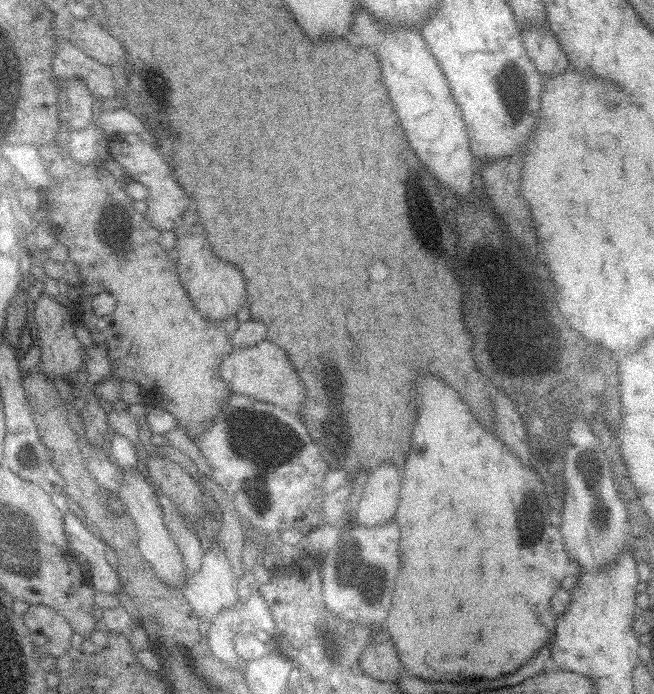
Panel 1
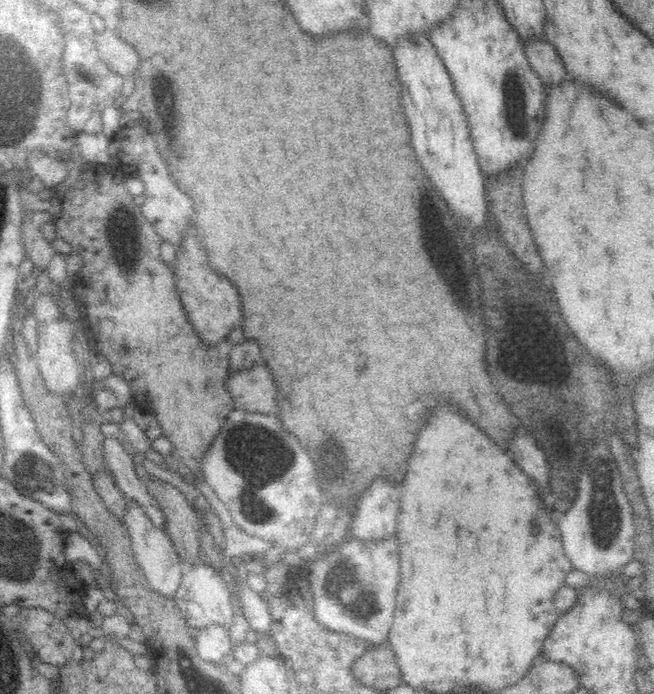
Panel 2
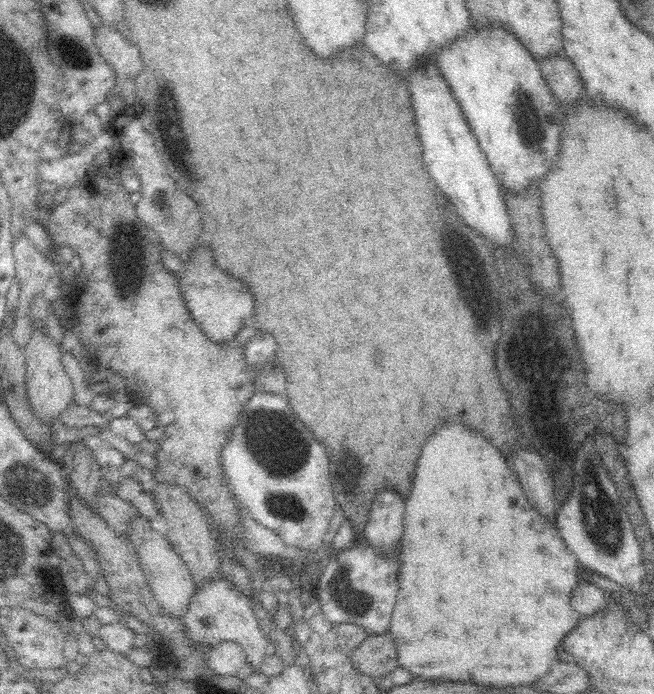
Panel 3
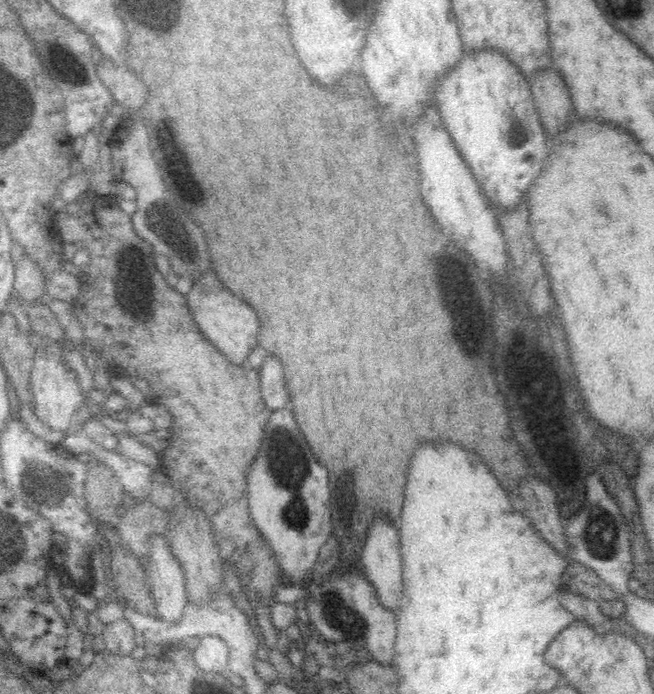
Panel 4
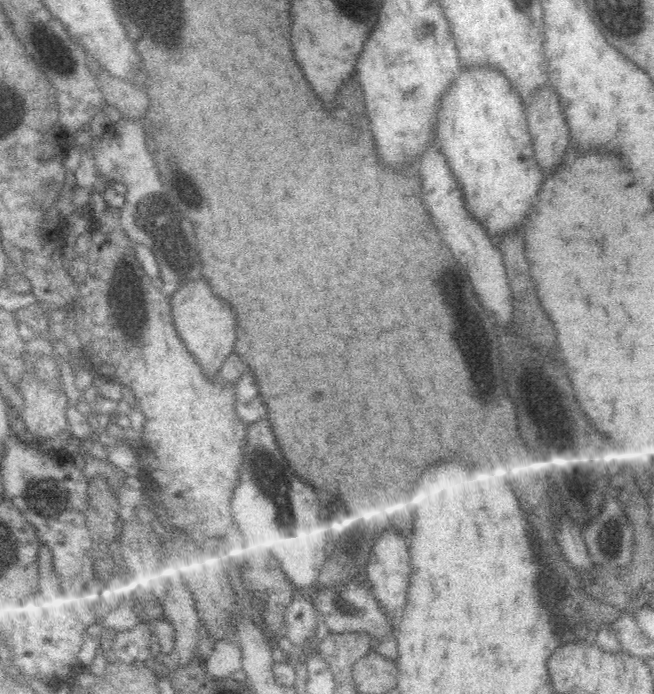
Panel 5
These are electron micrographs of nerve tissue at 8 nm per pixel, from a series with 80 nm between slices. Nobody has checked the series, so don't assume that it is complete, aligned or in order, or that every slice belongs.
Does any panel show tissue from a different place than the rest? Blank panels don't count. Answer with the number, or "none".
none

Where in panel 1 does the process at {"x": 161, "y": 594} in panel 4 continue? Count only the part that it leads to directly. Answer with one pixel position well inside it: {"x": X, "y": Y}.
{"x": 155, "y": 543}

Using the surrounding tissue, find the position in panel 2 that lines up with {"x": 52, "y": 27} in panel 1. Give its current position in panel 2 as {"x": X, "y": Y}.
{"x": 71, "y": 33}

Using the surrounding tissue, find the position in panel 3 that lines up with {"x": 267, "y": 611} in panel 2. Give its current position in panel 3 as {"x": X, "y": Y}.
{"x": 285, "y": 613}

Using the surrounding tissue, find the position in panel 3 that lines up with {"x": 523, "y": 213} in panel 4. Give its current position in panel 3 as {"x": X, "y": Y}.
{"x": 537, "y": 217}

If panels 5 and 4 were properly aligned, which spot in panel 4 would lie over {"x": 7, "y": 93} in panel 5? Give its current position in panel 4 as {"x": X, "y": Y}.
{"x": 12, "y": 97}

